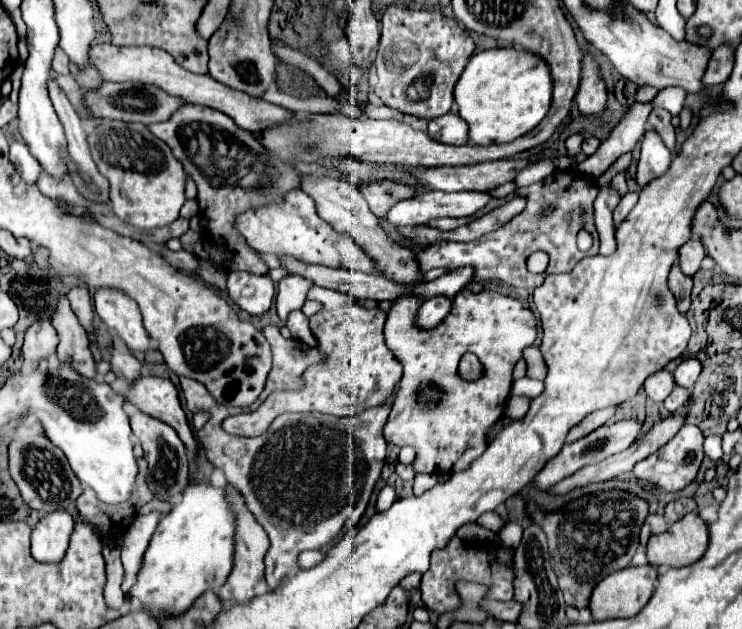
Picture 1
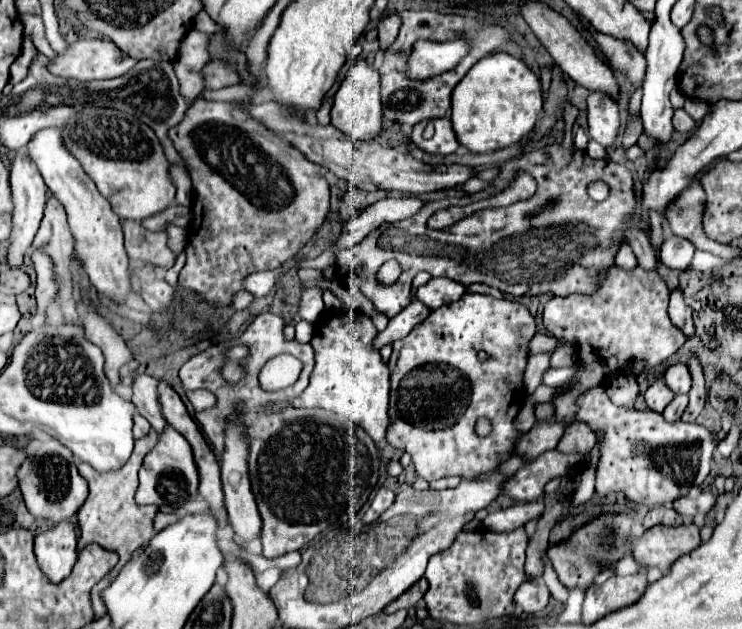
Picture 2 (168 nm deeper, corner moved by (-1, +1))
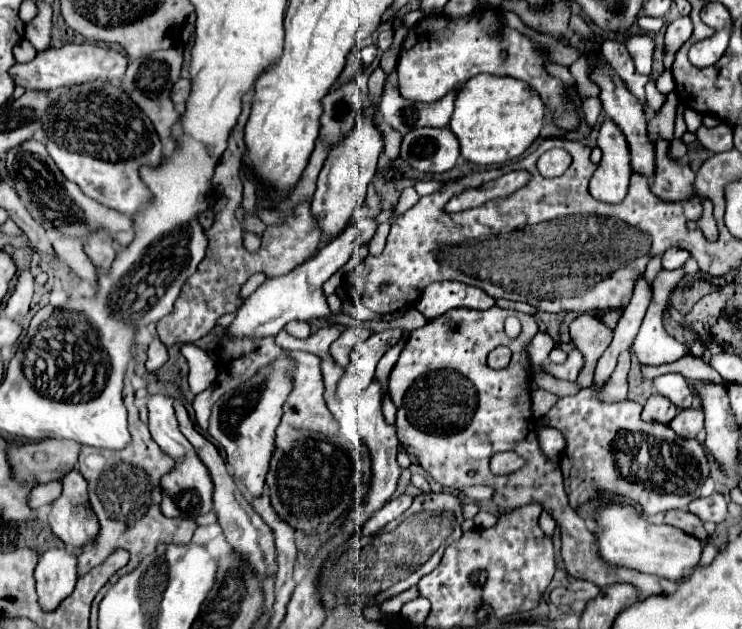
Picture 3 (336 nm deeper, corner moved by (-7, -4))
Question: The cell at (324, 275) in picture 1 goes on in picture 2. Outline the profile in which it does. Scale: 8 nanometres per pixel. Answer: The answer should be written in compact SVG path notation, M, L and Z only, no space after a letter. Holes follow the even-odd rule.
M446 277L430 278L424 286L418 288L418 294L416 298L428 306L430 310L436 310L444 304L450 304L450 302L456 302L458 298L462 298L462 294L466 292L466 286L450 280Z

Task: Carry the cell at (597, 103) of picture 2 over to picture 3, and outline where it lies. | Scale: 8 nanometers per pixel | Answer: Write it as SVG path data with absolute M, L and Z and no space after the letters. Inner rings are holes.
M606 117L598 131L602 161L590 179L590 195L604 203L620 203L628 193L632 175L630 147L618 125Z

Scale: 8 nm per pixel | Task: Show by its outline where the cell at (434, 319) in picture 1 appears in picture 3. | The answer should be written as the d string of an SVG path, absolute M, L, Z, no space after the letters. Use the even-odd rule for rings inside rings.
M386 329L382 333L374 333L370 339L360 343L350 357L350 365L346 375L338 381L338 395L360 393L374 379L374 369L382 355L394 347L406 335L404 329Z

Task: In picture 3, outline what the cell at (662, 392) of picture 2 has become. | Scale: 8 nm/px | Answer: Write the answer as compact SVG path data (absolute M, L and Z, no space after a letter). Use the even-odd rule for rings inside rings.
M652 395L642 411L644 421L658 421L658 423L670 423L674 415L676 415L676 405L664 395Z

